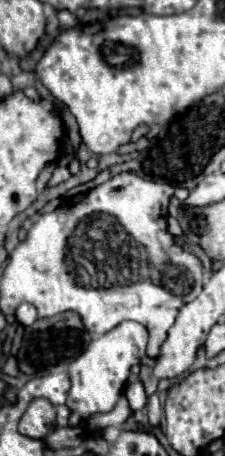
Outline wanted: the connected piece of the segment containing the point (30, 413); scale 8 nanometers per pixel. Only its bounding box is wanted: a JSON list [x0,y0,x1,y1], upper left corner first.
[19,398,57,438]

